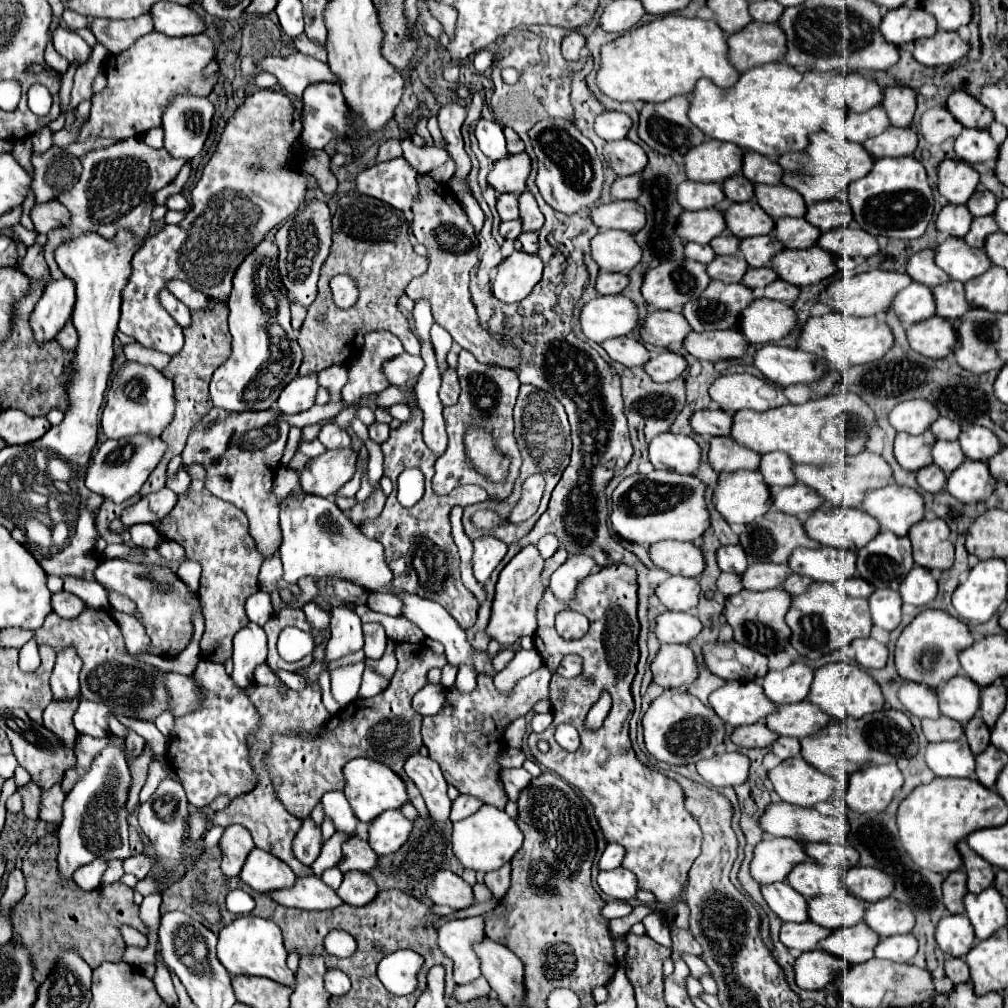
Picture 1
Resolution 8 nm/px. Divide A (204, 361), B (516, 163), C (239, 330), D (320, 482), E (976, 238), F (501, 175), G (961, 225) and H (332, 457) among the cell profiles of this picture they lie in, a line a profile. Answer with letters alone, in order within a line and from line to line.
A
B F
C
D H
E
G

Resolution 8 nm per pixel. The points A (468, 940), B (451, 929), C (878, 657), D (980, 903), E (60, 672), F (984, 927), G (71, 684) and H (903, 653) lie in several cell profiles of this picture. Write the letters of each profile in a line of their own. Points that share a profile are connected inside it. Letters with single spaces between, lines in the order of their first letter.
A B
C
D F
E G
H

